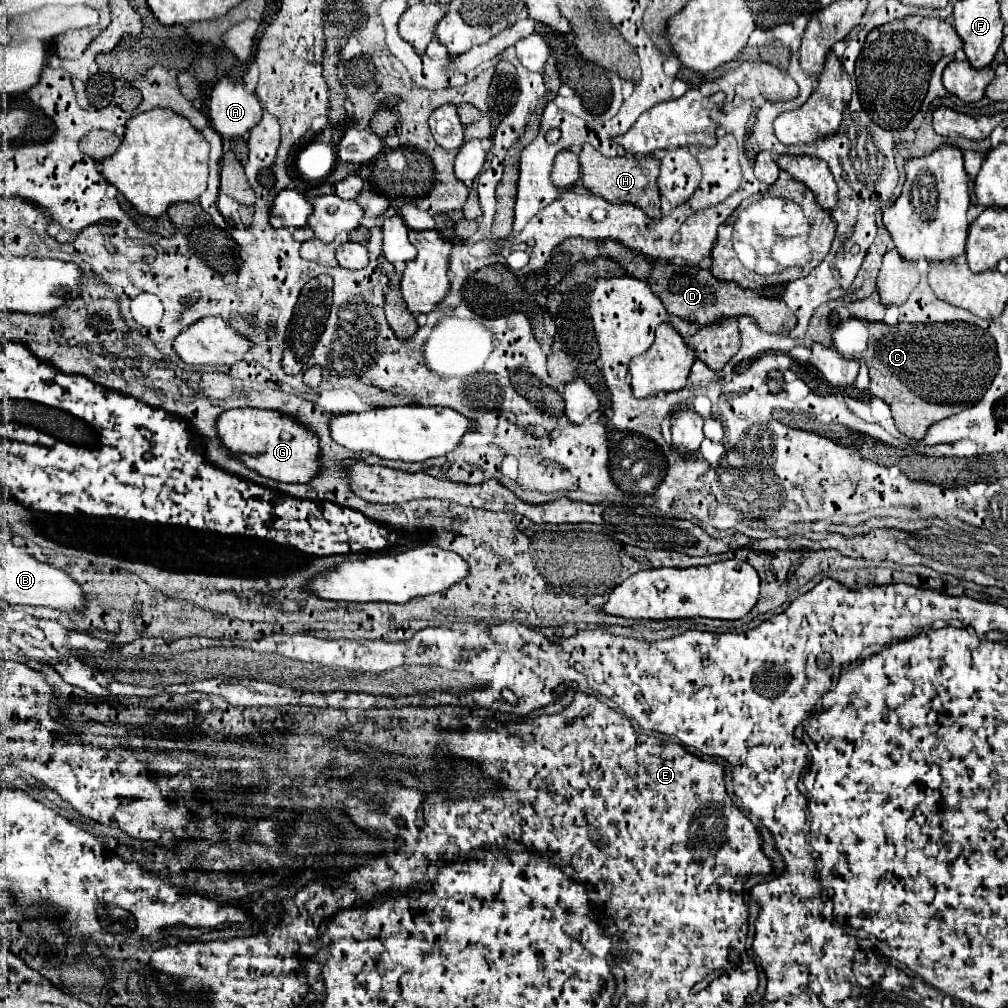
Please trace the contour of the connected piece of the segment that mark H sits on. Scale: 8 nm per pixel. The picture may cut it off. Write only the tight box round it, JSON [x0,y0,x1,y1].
[579,143,661,219]

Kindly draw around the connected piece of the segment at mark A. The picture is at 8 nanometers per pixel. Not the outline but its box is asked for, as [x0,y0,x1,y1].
[209,77,261,137]

